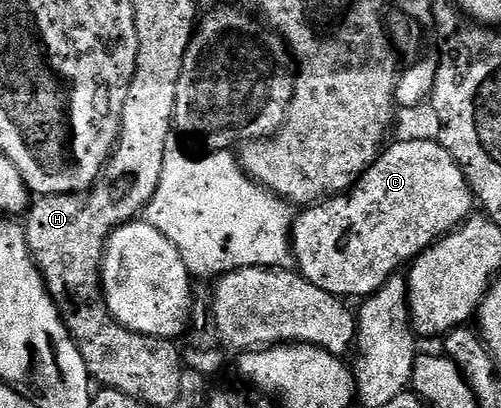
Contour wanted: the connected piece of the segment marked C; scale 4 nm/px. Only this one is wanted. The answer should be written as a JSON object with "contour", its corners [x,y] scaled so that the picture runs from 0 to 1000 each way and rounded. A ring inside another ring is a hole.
{"contour":[[[784,346],[701,466],[589,527],[589,659],[643,716],[725,735],[762,706],[796,652],[828,642],[852,603],[944,532],[942,495],[946,505],[922,412],[876,346]]]}

